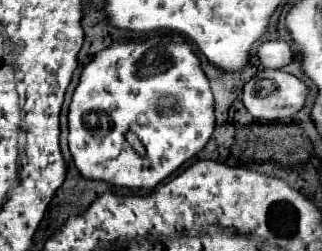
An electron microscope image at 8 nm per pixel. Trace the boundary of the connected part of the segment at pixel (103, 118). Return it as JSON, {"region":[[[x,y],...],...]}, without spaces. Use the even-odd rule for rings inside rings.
{"region":[[[158,35],[148,37],[144,41],[112,43],[82,69],[80,83],[74,89],[70,101],[68,129],[70,153],[78,173],[84,179],[104,181],[128,189],[154,189],[178,167],[196,157],[214,131],[214,99],[208,79],[200,67],[198,55],[192,51],[190,43],[180,35]],[[126,131],[138,135],[138,139],[146,147],[144,157],[138,155],[134,147],[126,141]]]}

